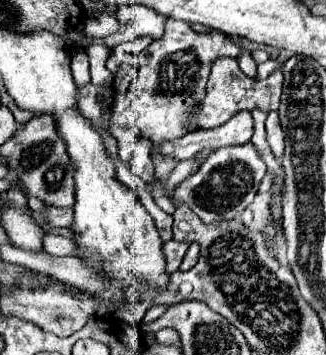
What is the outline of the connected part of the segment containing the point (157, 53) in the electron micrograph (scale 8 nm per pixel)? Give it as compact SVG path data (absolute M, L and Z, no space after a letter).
M168 18L164 36L136 56L138 78L122 98L114 100L110 122L116 126L136 126L154 146L188 134L188 108L204 98L212 62L220 56L240 58L240 54L242 48L222 32L196 32L190 24Z

